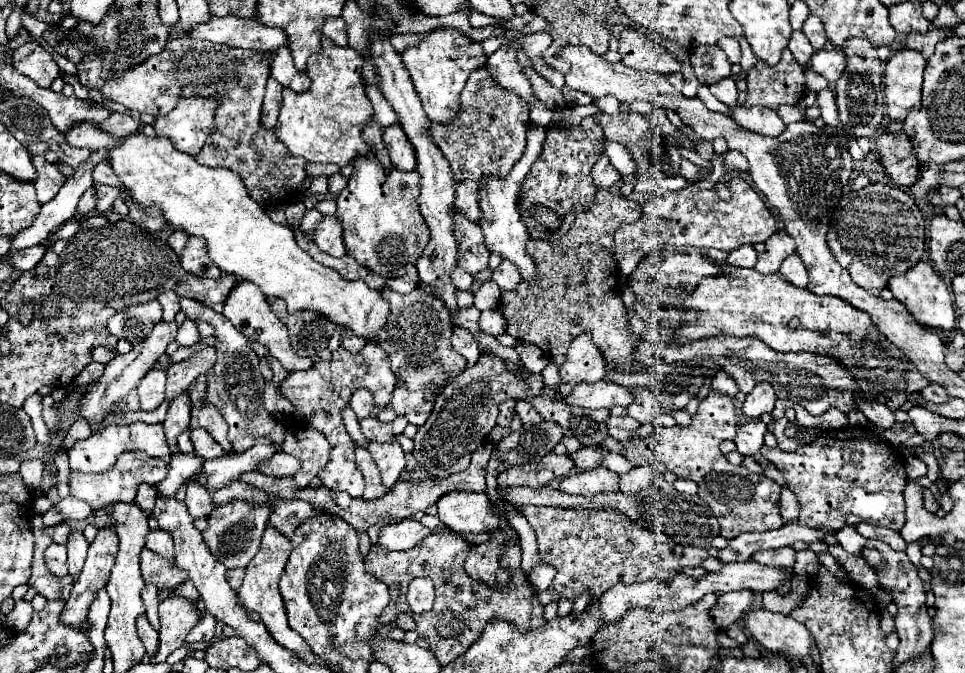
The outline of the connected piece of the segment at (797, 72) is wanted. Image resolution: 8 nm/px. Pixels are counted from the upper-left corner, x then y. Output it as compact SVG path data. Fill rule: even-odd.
M788 49L782 51L778 65L768 67L766 63L756 63L750 69L748 104L764 105L778 109L778 105L796 105L806 93L804 69L796 63Z

